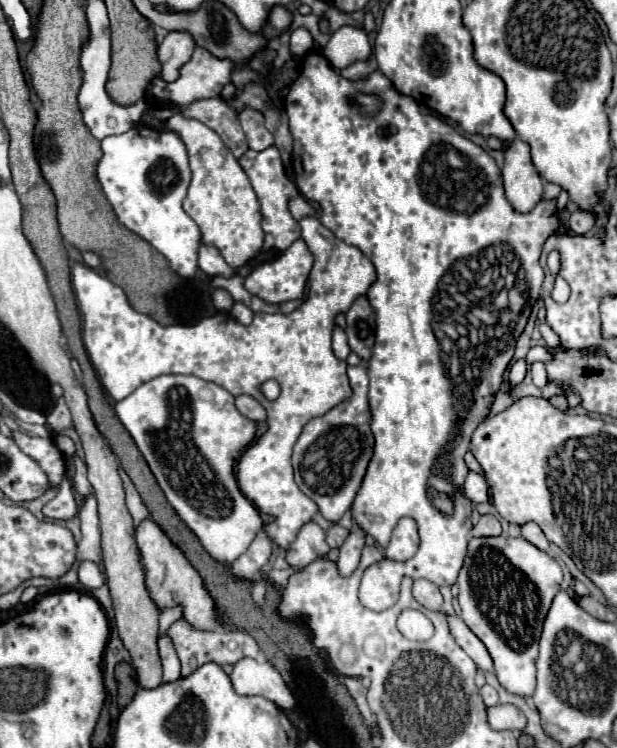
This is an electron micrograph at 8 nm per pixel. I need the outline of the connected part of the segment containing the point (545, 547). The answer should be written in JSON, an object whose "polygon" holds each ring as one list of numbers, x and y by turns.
{"polygon":[[535,522,521,526,521,536,523,536,525,540,529,540,533,546,537,546,539,550,543,550,543,552,549,552,549,550,551,550,551,548,549,548,549,540,545,538,543,530,541,530]]}

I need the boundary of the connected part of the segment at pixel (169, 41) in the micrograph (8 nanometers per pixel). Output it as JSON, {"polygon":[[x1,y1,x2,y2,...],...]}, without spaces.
{"polygon":[[169,32,159,44,159,62,163,66,161,78,173,82,179,76,179,68,191,58,195,50,195,40,189,32]]}

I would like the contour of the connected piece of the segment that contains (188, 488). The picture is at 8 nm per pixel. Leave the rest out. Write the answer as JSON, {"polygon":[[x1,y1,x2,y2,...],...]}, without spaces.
{"polygon":[[167,374,141,384,133,394,115,404,115,412,145,456,169,504,197,534,205,550,215,560,227,564,235,562,265,526,259,510,241,494,235,480,235,462,241,456,241,450,257,438,257,422,245,418,235,408,235,396,231,396,227,390,197,376,183,374]]}

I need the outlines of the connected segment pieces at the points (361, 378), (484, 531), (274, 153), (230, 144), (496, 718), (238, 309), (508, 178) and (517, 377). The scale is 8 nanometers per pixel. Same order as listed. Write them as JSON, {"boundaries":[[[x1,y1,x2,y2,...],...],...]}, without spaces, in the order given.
{"boundaries":[[[363,366,347,368,353,396,325,416,313,418,301,432,293,448,293,470,297,486,319,506,319,512,337,522,353,504,355,494,373,456,373,434,369,430,371,414,367,406,367,370]],[[491,514,481,516,477,526,473,526,473,536,499,536,499,534,501,534,501,524]],[[269,146,265,150,261,150,261,152,249,148,239,158,239,164,247,172,251,184,253,184,253,190,255,190,255,194,259,198,259,204,261,204,263,230,265,230,265,248,263,250,269,250,269,248,287,250,301,236,301,228,293,220,293,216,289,212,289,200,295,198,299,192,297,192,297,186,285,176,285,168,283,168,283,162,281,162,277,146]],[[209,98,209,100,197,100,181,110,183,116,195,118,203,124,207,124,213,132,219,134,223,144,239,158,249,146,243,136,243,130,239,128,237,114,231,110,231,106,223,98]],[[497,704,487,708,487,720,493,730,523,730,527,724,525,714,513,704]],[[235,302,233,304,231,315,241,324,247,326,251,324,253,320,253,312,250,308,241,302]],[[515,138,505,146,503,184,507,200,517,212,529,212,543,198,543,180,537,174,529,144]],[[525,360,513,362,513,366,509,368,509,384,511,384,511,388,519,386,519,384,523,382,525,374,527,374,527,364,525,364]]]}

